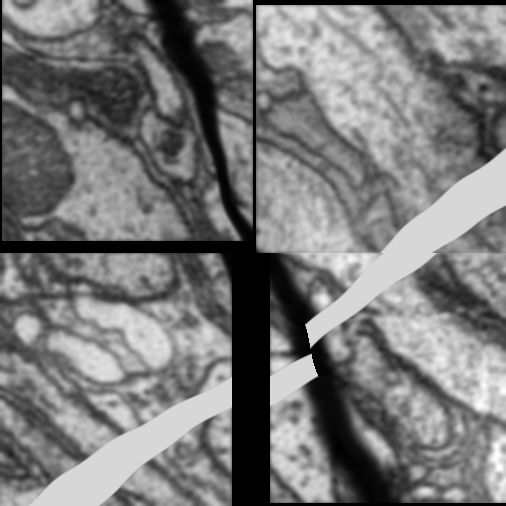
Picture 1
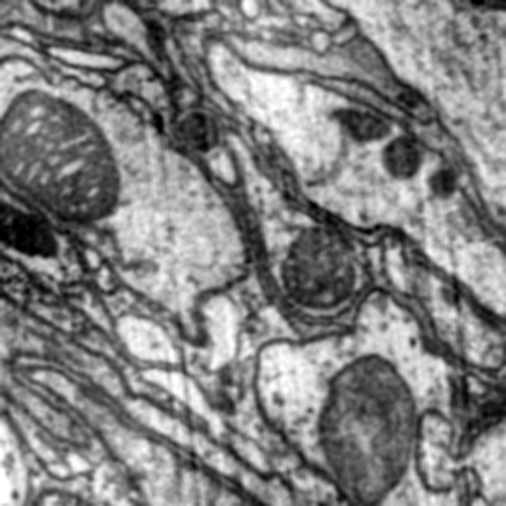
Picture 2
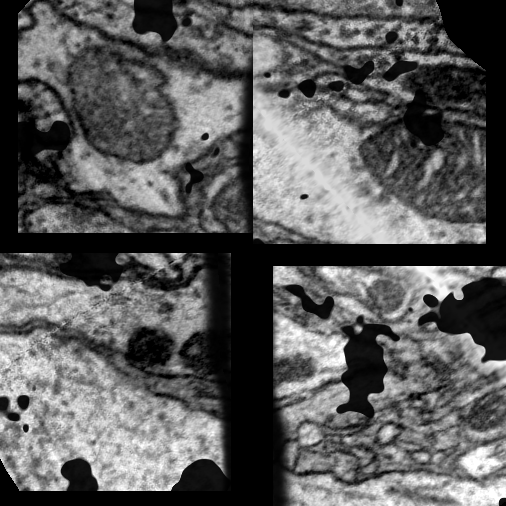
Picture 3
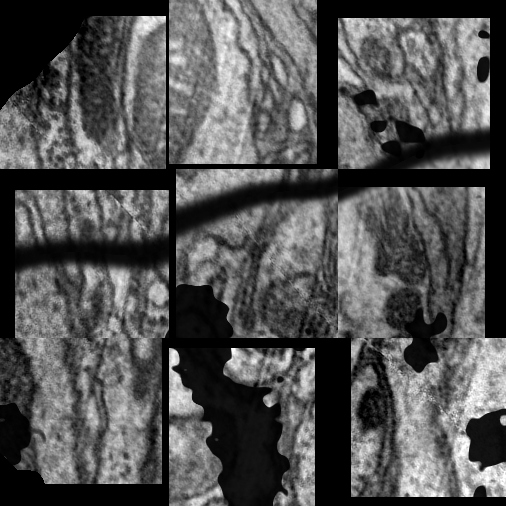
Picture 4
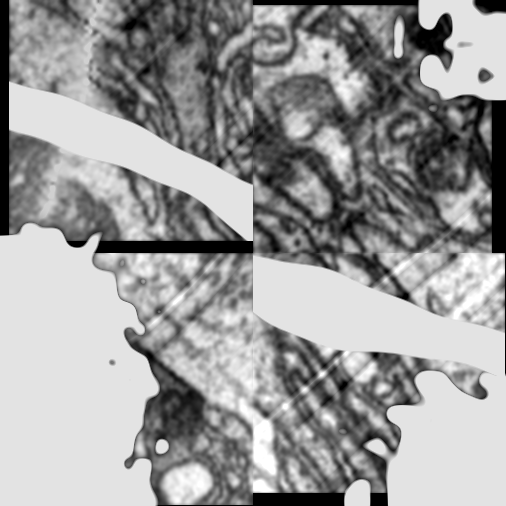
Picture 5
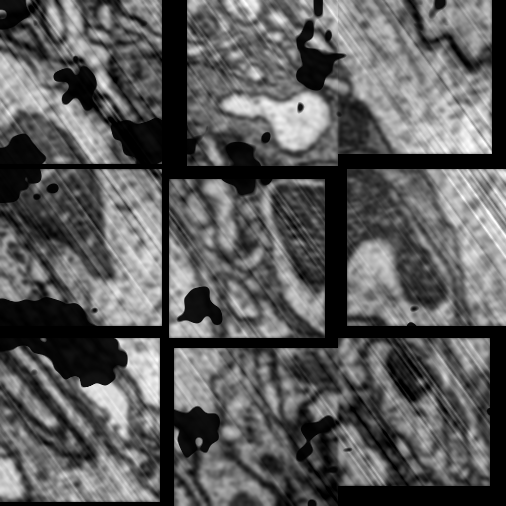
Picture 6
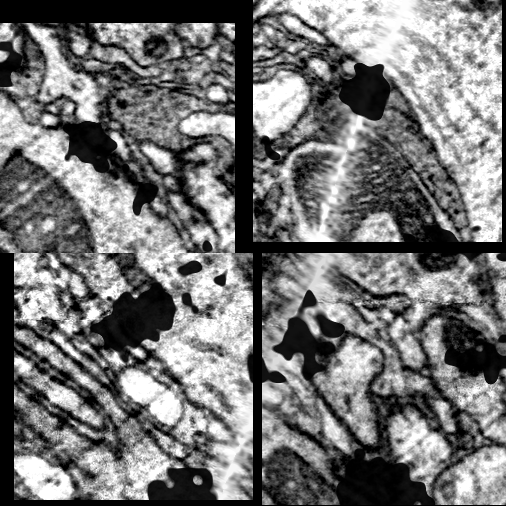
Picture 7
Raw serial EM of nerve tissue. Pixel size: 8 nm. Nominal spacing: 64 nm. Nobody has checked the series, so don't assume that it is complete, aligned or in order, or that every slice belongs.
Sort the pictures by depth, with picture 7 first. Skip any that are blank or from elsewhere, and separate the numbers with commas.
7, 6, 5, 4, 3, 2, 1

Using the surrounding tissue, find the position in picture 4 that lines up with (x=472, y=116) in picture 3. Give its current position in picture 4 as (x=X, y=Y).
(x=125, y=76)

